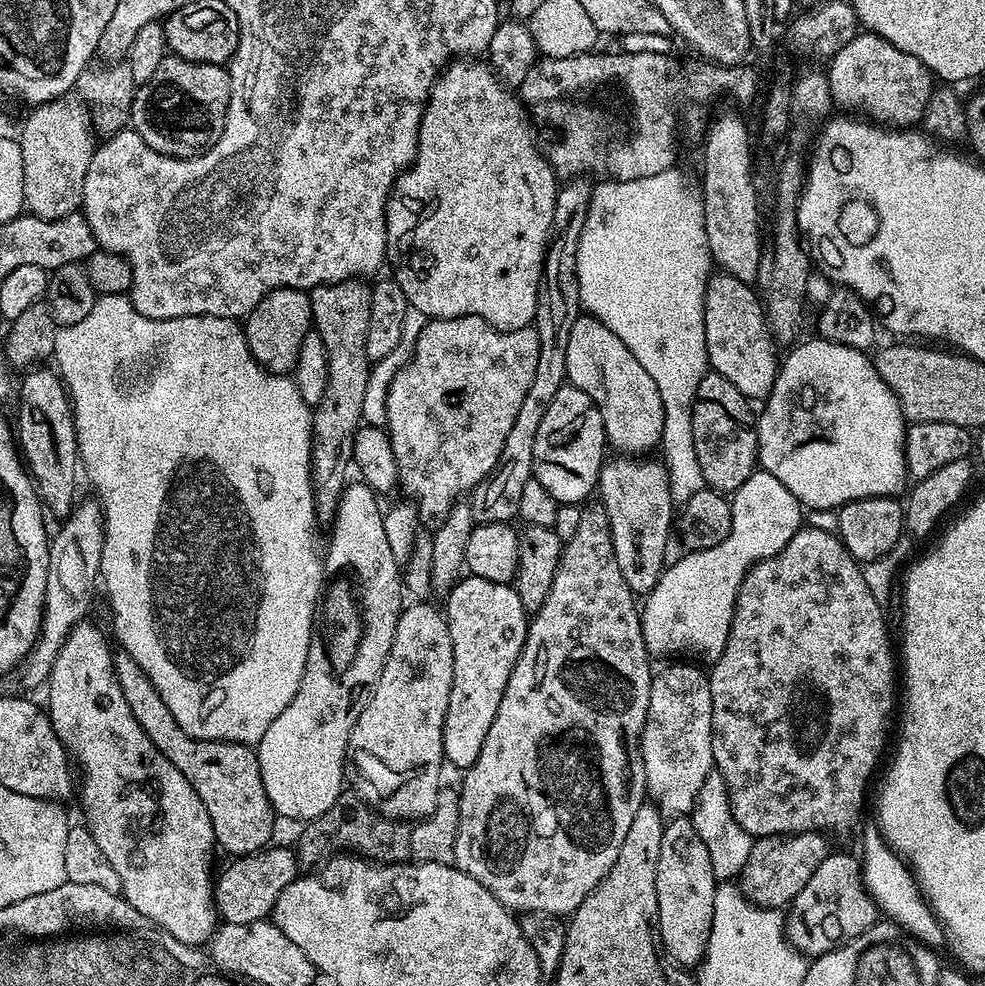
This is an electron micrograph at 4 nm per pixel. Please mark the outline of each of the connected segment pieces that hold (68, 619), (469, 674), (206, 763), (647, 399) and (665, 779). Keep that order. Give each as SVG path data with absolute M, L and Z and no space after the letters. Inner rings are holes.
M92 498L92 500L81 499L77 507L72 509L70 515L63 521L64 528L60 528L51 537L48 545L48 573L46 574L46 598L44 599L44 621L40 623L40 636L36 639L36 644L28 651L28 656L18 666L18 673L20 672L20 684L24 688L36 688L47 681L50 670L54 666L54 658L58 658L58 650L62 650L62 642L70 634L70 630L75 624L79 624L81 620L89 615L88 607L92 604L92 595L95 594L96 588L98 592L98 581L100 580L100 563L102 562L102 546L104 545L104 510L100 506L99 499Z
M471 574L456 581L451 592L447 593L446 600L450 642L454 646L454 674L450 686L450 702L446 706L444 759L451 767L453 764L454 767L460 768L459 770L467 770L478 758L478 750L482 750L482 742L486 742L486 733L494 723L494 714L498 714L506 682L510 682L510 674L528 637L530 613L522 606L522 598L518 598L512 584L490 582L486 578L478 578Z
M123 650L117 651L114 659L118 686L122 686L122 694L126 694L130 714L138 718L138 726L146 730L146 738L150 738L150 742L154 742L154 746L158 746L158 750L162 750L162 754L170 758L170 762L174 762L178 770L182 770L186 782L194 786L194 794L202 798L202 806L206 806L206 814L210 814L210 826L214 826L217 845L223 851L225 848L226 851L232 852L233 857L261 851L271 841L268 839L271 838L272 831L276 828L278 817L272 810L272 803L266 794L266 786L262 782L262 770L258 766L255 747L250 744L239 744L233 740L199 740L186 734L186 730L178 726L174 714L170 714L170 708L166 706L166 702L162 702L162 694L154 690L154 682L146 678L142 666L138 666L138 662L134 662L134 658Z
M581 314L574 322L574 327L570 329L570 343L566 349L566 370L568 371L567 383L573 384L578 390L590 394L594 406L602 414L604 423L604 438L609 445L617 448L620 454L648 454L648 452L659 445L664 429L664 407L662 397L658 394L658 386L654 386L654 378L646 374L646 369L642 367L638 358L626 350L626 342L610 330L595 316Z
M672 662L669 668L664 668L655 673L652 677L650 686L650 706L648 707L648 717L644 723L644 732L640 736L640 753L644 758L644 786L646 796L651 803L655 804L660 810L660 815L665 818L684 818L695 809L696 800L699 798L699 792L702 786L707 782L709 776L714 772L712 762L712 703L710 702L710 682L708 681L708 672L703 667L697 666L692 662Z

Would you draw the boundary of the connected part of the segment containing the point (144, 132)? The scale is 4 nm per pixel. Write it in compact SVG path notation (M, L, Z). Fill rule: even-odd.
M165 54L154 78L136 89L131 127L154 150L167 156L195 156L214 146L226 126L232 78L227 67L199 64Z

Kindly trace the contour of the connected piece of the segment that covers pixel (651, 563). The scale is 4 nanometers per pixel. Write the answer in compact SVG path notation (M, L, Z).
M609 459L600 470L598 500L610 518L614 558L618 558L618 570L622 570L626 586L630 586L633 594L647 594L665 570L666 542L674 536L674 505L668 472L659 459L616 459L620 460Z

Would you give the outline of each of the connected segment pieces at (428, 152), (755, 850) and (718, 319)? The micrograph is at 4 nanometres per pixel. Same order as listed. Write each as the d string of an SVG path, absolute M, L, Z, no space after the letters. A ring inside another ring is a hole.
M457 58L440 73L428 95L428 105L420 119L420 133L416 158L408 165L406 171L398 177L392 192L388 196L386 214L386 238L388 239L387 263L392 264L394 278L402 286L411 307L422 310L434 320L458 318L459 316L477 316L491 328L500 332L513 332L519 328L529 327L536 319L536 303L540 297L540 281L544 279L544 254L552 234L554 202L558 191L558 177L550 166L543 152L538 147L534 135L532 117L524 107L524 101L509 85L505 84L487 63L476 58Z
M799 832L798 835L772 835L757 837L751 846L750 856L738 877L744 895L762 908L783 909L810 882L810 874L818 870L830 855L827 837L819 832Z
M723 270L713 271L708 277L704 299L706 354L711 371L722 374L726 382L734 382L749 401L763 402L780 373L781 361L778 356L776 360L778 344L769 328L765 305L752 287L749 281L739 280Z

